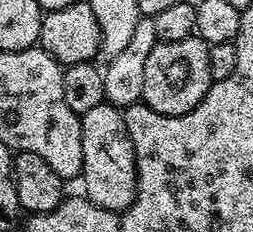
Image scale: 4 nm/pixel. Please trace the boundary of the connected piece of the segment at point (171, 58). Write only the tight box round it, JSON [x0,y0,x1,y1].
[143,36,212,118]

